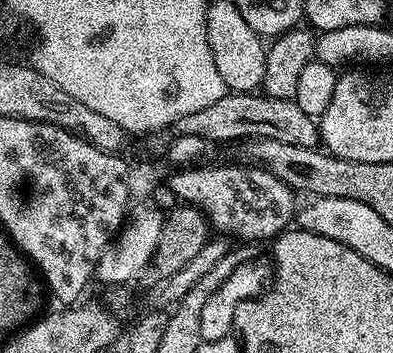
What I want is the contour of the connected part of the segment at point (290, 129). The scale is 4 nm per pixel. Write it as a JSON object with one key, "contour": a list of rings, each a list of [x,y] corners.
{"contour":[[[231,92],[223,96],[213,106],[185,114],[173,125],[178,135],[199,135],[206,142],[216,140],[223,144],[226,140],[272,140],[285,146],[305,146],[319,148],[319,126],[316,117],[305,114],[294,100],[282,100],[255,92]]]}

